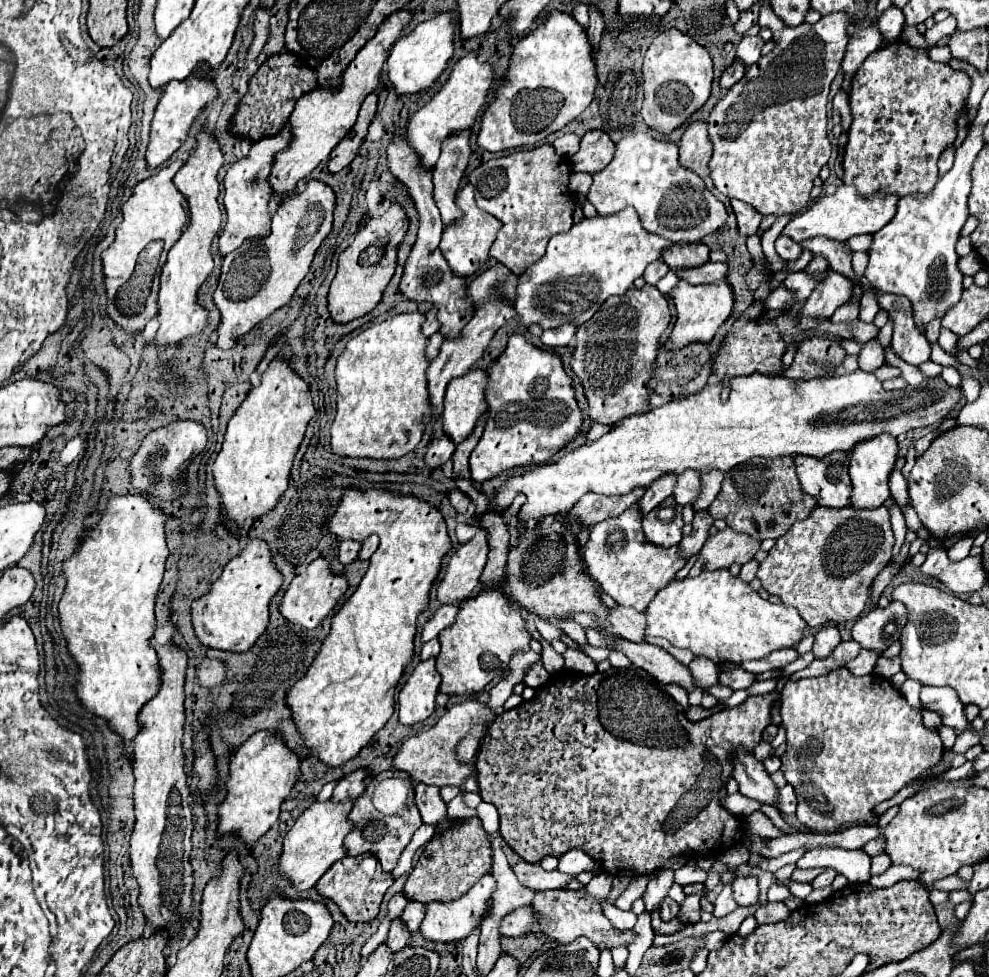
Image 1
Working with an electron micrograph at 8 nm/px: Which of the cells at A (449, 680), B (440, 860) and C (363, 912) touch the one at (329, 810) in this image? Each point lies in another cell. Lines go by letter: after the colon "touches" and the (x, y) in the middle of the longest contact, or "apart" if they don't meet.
A: apart
B: apart
C: touches (328, 869)

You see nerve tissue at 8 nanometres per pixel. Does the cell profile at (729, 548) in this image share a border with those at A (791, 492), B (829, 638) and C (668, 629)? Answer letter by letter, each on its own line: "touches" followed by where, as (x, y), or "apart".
A: touches (745, 533)
B: apart
C: touches (708, 570)

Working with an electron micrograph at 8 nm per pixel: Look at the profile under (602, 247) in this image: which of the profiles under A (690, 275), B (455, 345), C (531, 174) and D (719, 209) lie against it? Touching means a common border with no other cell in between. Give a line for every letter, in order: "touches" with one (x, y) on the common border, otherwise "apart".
A: apart
B: touches (515, 309)
C: touches (546, 247)
D: touches (639, 221)

